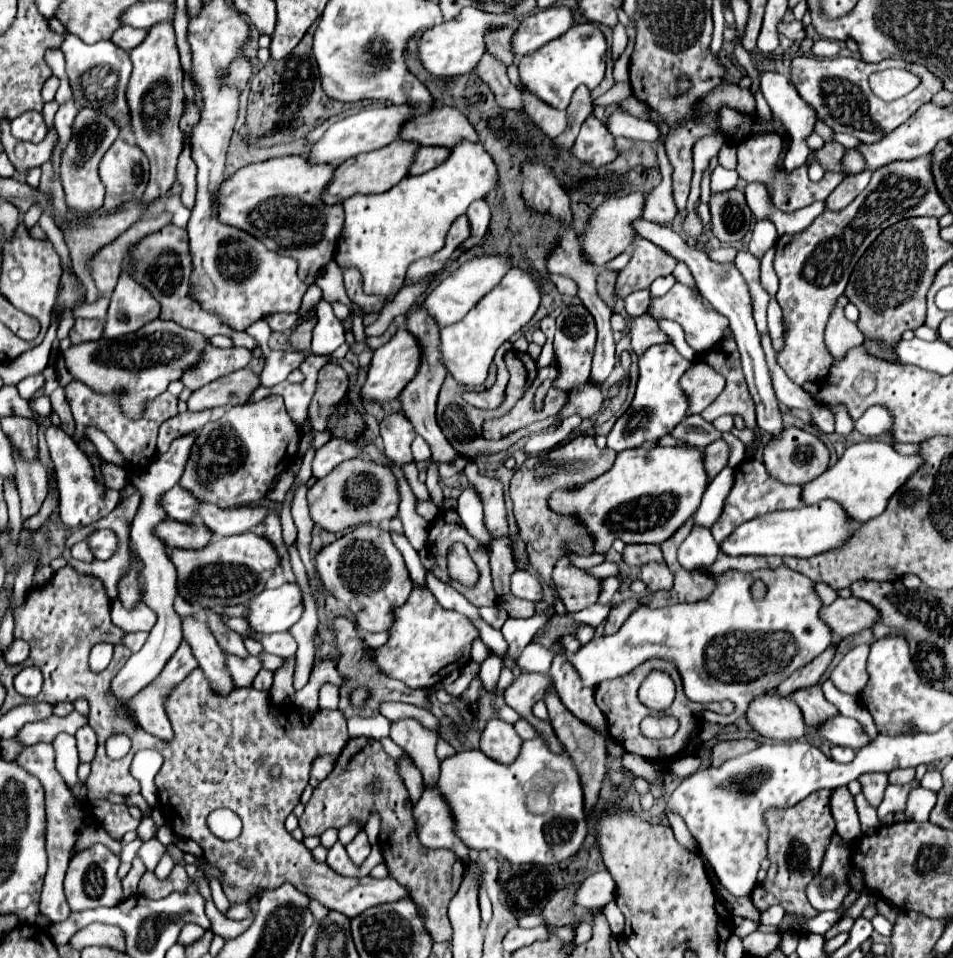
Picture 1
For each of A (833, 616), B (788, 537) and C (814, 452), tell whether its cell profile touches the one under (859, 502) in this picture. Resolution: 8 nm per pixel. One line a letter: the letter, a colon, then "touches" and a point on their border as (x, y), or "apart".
A: apart
B: touches (840, 504)
C: touches (814, 477)

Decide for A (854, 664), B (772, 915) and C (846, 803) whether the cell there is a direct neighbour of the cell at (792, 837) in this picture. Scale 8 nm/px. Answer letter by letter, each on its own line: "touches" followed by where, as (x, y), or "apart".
A: apart
B: touches (775, 904)
C: touches (831, 812)

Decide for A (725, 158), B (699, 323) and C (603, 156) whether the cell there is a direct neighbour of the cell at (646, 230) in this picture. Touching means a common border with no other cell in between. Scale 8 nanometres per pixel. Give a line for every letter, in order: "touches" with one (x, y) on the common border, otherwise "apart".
A: apart
B: touches (721, 314)
C: apart

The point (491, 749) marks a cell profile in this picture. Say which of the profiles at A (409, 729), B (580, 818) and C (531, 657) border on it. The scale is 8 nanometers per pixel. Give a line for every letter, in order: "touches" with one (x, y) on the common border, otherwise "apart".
A: apart
B: touches (499, 760)
C: apart

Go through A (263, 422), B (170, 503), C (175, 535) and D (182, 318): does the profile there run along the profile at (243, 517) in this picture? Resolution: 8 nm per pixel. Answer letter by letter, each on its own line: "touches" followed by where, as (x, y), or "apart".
A: touches (225, 508)
B: touches (198, 508)
C: touches (207, 527)
D: apart

